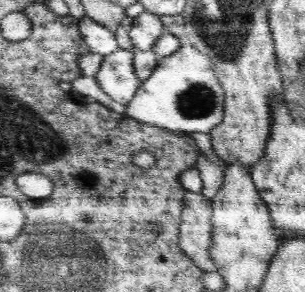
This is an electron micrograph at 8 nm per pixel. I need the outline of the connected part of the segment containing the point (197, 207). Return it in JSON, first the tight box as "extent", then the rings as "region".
{"extent":[179,191,218,273],"region":[[[186,191],[183,204],[184,212],[179,228],[180,247],[198,267],[210,271],[210,273],[216,273],[218,266],[216,266],[216,262],[212,262],[214,259],[210,258],[211,199],[201,193]]]}

